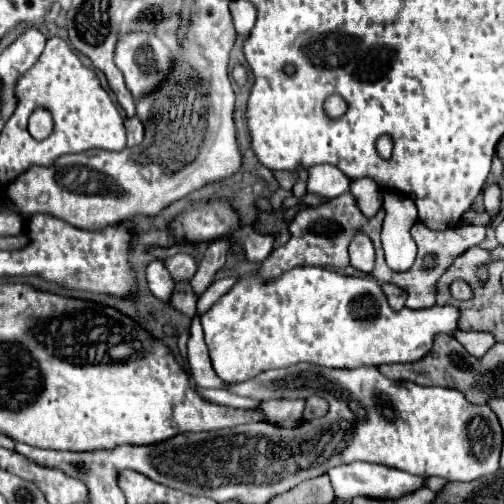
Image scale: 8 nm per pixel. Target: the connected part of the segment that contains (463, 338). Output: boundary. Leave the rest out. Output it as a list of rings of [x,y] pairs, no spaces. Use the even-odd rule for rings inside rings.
[[[456,330],[454,332],[454,338],[466,348],[466,352],[474,358],[482,358],[494,344],[494,336],[490,334],[484,334],[484,332],[462,332],[462,330]]]

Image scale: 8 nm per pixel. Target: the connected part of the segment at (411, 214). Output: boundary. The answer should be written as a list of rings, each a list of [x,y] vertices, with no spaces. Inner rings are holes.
[[[386,190],[384,194],[384,226],[382,226],[382,248],[386,262],[396,272],[406,272],[416,260],[416,242],[410,236],[410,228],[416,222],[416,206],[410,196],[402,192]]]

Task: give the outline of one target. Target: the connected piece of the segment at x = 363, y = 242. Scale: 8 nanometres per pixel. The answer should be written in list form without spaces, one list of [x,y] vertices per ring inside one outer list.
[[[362,232],[356,234],[354,242],[350,244],[350,266],[364,274],[372,274],[374,270],[374,247],[370,238]]]

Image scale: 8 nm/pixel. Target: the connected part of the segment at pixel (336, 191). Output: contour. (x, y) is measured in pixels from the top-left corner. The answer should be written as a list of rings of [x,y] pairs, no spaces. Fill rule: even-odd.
[[[318,164],[308,170],[308,192],[332,200],[350,190],[350,180],[330,164]]]

